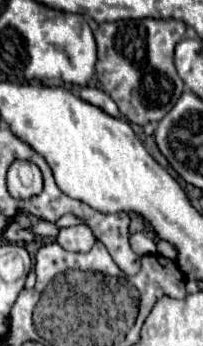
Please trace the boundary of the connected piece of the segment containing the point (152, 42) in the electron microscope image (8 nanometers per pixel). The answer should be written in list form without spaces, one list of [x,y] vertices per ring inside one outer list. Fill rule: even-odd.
[[[139,19],[139,21],[115,21],[101,23],[95,31],[99,49],[97,79],[115,103],[121,115],[135,125],[161,121],[183,93],[183,79],[173,65],[173,51],[179,41],[185,39],[183,21],[163,19]]]

